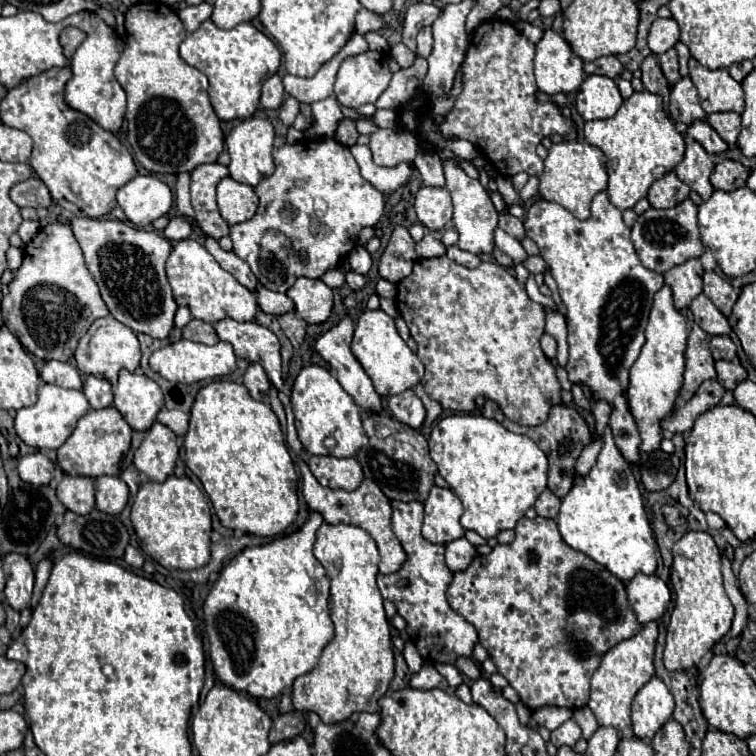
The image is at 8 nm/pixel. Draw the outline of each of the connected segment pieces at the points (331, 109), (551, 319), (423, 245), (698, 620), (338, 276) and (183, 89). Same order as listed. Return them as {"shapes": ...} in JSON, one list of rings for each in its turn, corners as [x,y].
{"shapes":[[[[329,96],[321,102],[313,102],[311,104],[311,114],[313,114],[313,130],[319,136],[307,136],[307,138],[335,138],[331,134],[337,130],[339,122],[345,118],[333,96]]],[[[547,310],[547,326],[545,332],[557,340],[557,362],[559,366],[567,366],[567,324],[559,312]]],[[[425,232],[423,240],[417,242],[417,256],[419,258],[437,258],[445,254],[445,246],[441,242],[443,232]]],[[[687,532],[673,546],[673,556],[671,586],[675,592],[675,608],[667,628],[663,662],[667,670],[685,670],[697,666],[699,660],[729,632],[733,606],[723,590],[719,548],[707,532]]],[[[335,268],[335,270],[325,272],[325,274],[321,276],[321,280],[323,280],[329,288],[341,288],[341,286],[345,284],[345,274],[343,274],[343,272],[339,272],[339,270]]],[[[139,2],[127,10],[125,28],[129,36],[115,66],[115,78],[127,94],[127,140],[141,166],[153,174],[179,174],[191,172],[199,164],[215,162],[223,152],[225,142],[221,120],[217,118],[207,96],[207,76],[179,56],[179,44],[187,34],[177,12],[163,2]]]]}

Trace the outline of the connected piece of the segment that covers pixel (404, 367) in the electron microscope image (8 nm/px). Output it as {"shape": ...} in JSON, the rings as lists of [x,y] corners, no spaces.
{"shape":[[[365,310],[359,320],[353,334],[351,350],[363,370],[373,380],[373,386],[379,396],[393,396],[401,394],[409,388],[413,388],[423,378],[423,362],[417,358],[417,354],[403,342],[399,336],[395,322],[391,316],[387,316],[383,310]]]}

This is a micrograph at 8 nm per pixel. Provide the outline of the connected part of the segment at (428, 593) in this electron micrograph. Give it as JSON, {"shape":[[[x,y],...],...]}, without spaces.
{"shape":[[[391,502],[393,506],[393,532],[407,552],[407,562],[399,572],[379,574],[377,584],[385,600],[397,606],[397,612],[407,620],[407,632],[421,652],[425,664],[445,662],[453,664],[459,656],[471,656],[477,644],[475,628],[465,622],[447,602],[447,588],[453,572],[445,566],[445,546],[431,544],[421,536],[423,504],[421,502]]]}

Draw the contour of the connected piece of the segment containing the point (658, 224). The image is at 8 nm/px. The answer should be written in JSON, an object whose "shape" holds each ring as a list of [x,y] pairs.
{"shape":[[[687,198],[675,208],[669,210],[657,210],[649,208],[645,214],[637,218],[637,222],[631,228],[631,240],[635,244],[635,252],[641,260],[641,264],[649,270],[655,270],[659,274],[665,274],[677,264],[683,264],[691,258],[699,258],[703,252],[703,244],[699,238],[697,228],[697,206]]]}

